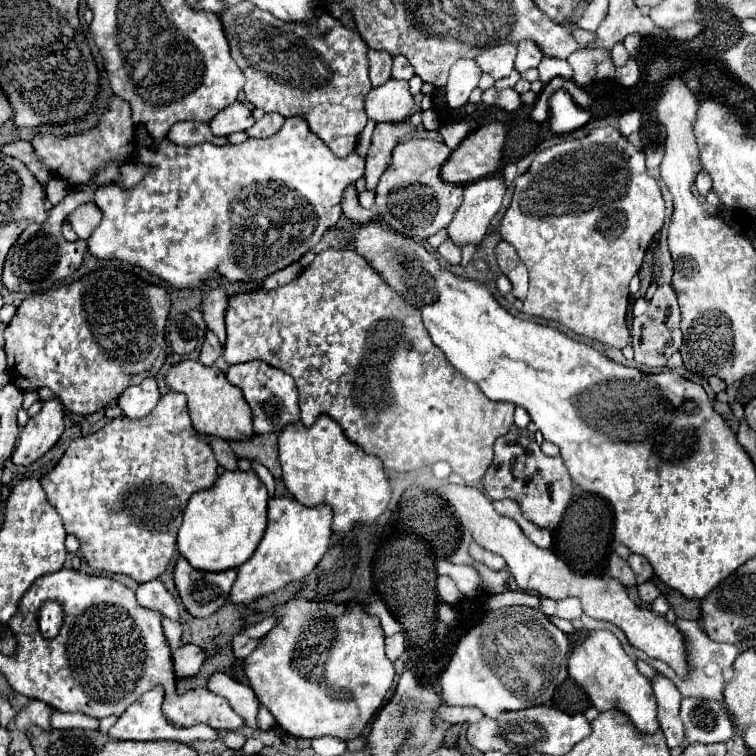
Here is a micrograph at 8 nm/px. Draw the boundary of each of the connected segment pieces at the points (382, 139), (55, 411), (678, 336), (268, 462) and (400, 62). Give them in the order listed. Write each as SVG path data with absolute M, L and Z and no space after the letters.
M376 124L372 134L372 144L366 156L366 188L374 188L392 160L396 144L408 132L406 124Z
M58 398L42 402L42 410L32 416L20 434L18 446L12 454L12 462L20 466L30 466L40 456L44 456L64 432L64 406Z
M660 284L650 300L650 308L632 320L632 348L634 348L634 360L646 366L666 366L668 358L680 348L682 344L682 332L680 332L680 310L676 302L676 294L670 284Z
M254 434L248 440L230 440L228 442L232 452L238 458L248 458L248 460L258 460L260 464L264 464L274 478L282 476L280 470L280 462L278 462L278 442L276 442L276 434Z
M400 54L394 58L394 66L392 66L392 78L396 80L410 80L414 76L414 68L410 66L410 62Z

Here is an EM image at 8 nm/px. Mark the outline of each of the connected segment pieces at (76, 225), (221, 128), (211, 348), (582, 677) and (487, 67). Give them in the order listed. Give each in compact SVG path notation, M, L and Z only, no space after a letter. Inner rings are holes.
M94 202L88 204L80 204L80 208L76 208L76 212L72 212L68 216L73 231L78 234L80 240L88 240L88 236L96 230L96 226L102 220L102 212Z
M234 102L228 108L222 108L212 120L210 120L210 130L216 136L228 136L232 132L244 132L254 124L252 112L248 106L242 102Z
M206 332L198 360L206 366L212 366L220 354L222 354L222 346L218 342L218 336L214 332Z
M590 630L586 638L572 648L568 658L568 676L586 692L596 710L604 712L616 706L632 718L638 730L652 734L660 728L656 720L656 700L650 680L636 670L634 660L630 660L620 640L610 630Z
M496 44L484 50L476 58L476 62L482 68L482 72L498 80L498 78L510 76L510 72L514 70L514 58L516 58L516 44Z

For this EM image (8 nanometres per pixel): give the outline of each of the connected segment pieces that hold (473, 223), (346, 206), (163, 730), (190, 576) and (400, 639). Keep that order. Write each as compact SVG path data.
M502 174L486 176L464 186L464 202L448 226L448 238L460 246L478 244L490 220L500 210L506 184Z
M352 182L346 190L344 190L344 196L342 196L342 212L354 220L354 222L368 222L368 220L378 220L376 218L376 212L374 210L366 210L360 206L358 202L358 192L356 192L356 184Z
M154 688L154 690L146 692L146 694L142 694L132 706L128 706L128 710L108 730L108 736L112 740L176 740L176 742L184 742L184 744L190 744L194 740L222 740L232 750L240 750L244 746L246 736L239 731L220 734L218 730L214 730L210 726L204 726L204 724L196 724L192 728L176 728L176 726L172 726L162 714L162 700L164 700L164 690L162 688Z
M178 558L174 566L174 584L184 608L194 618L214 614L226 600L236 578L236 570L202 572L190 566L186 558Z
M402 632L386 636L386 656L394 662L406 650L406 638Z

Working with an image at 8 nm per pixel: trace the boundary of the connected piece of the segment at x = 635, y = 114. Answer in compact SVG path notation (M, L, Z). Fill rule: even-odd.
M632 110L632 112L626 112L620 116L620 132L624 136L630 136L634 130L640 128L640 120L642 120L642 114L638 110Z

